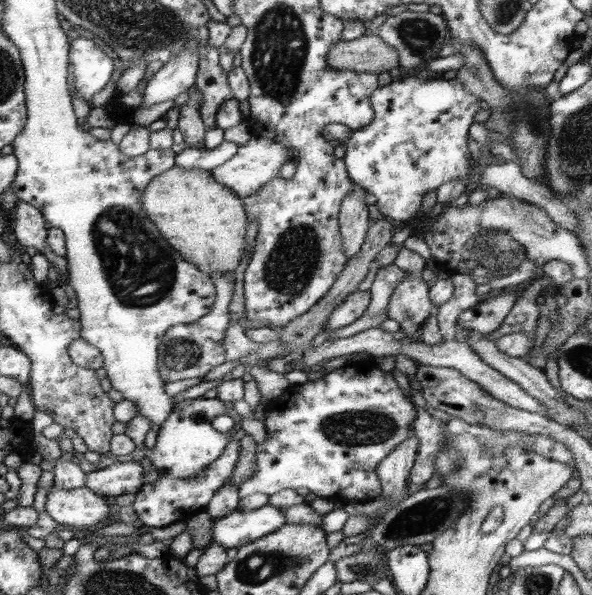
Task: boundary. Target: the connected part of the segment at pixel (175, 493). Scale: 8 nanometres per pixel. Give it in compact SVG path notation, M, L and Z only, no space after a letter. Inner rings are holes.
M232 441L226 446L225 453L220 458L215 459L201 474L196 477L170 477L161 476L158 480L150 484L144 484L136 492L136 498L130 507L138 514L138 519L144 526L166 527L168 524L176 521L187 521L194 515L204 509L208 502L217 494L217 491L225 486L234 473L234 468L240 455L239 441Z

